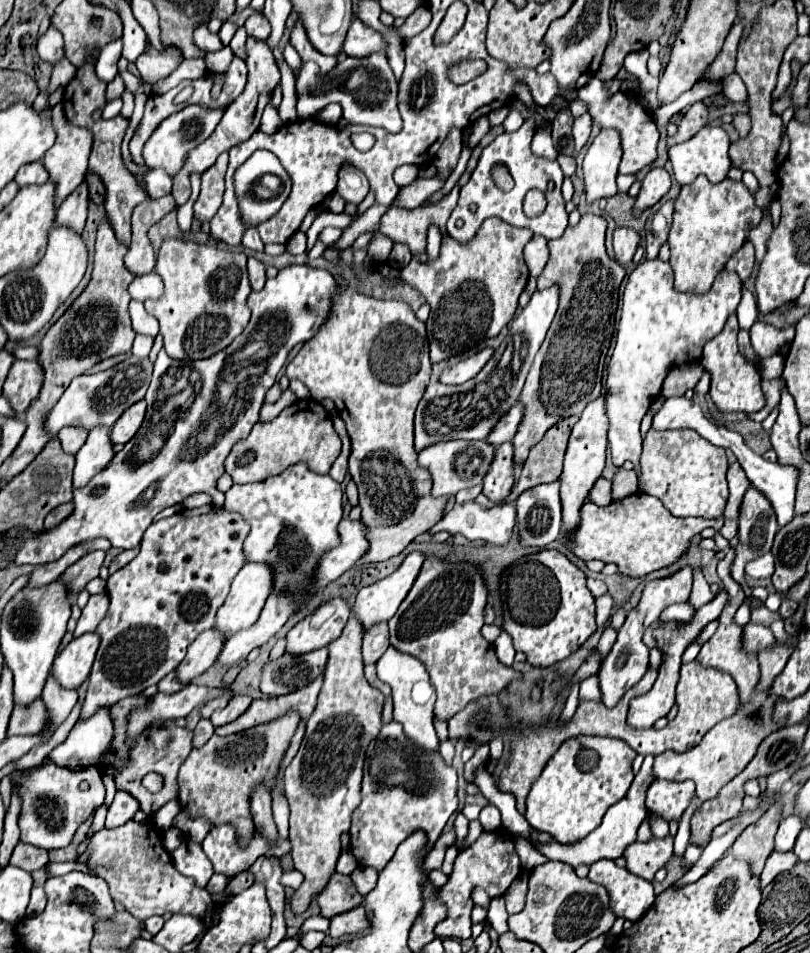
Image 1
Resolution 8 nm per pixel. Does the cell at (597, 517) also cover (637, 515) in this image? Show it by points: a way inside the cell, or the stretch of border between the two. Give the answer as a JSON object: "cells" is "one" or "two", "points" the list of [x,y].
{"cells":"one","points":[[618,524]]}

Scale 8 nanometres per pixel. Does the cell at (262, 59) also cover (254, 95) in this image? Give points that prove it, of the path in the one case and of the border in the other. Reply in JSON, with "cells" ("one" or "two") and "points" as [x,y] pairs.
{"cells":"one","points":[[252,90]]}

